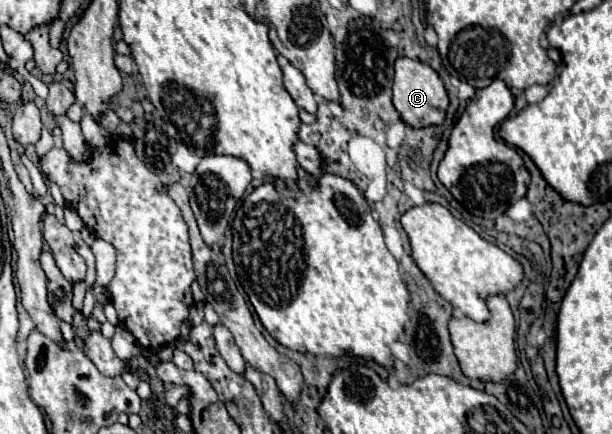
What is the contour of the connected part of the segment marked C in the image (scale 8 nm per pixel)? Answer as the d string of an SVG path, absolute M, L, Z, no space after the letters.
M400 57L396 61L396 73L394 73L394 107L398 109L402 121L410 127L432 127L432 125L442 125L448 109L448 93L446 87L440 79L440 75L430 67L420 61Z

